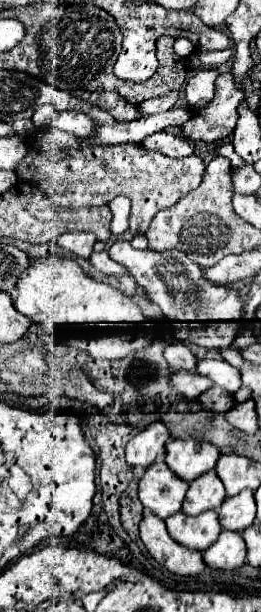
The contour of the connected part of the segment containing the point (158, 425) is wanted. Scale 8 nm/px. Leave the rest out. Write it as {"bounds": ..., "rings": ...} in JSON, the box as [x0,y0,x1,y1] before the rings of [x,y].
{"bounds":[127,422,169,468],"rings":[[[153,422],[145,430],[141,430],[127,444],[127,464],[149,468],[155,462],[165,458],[165,444],[169,440],[169,432],[163,422]]]}

